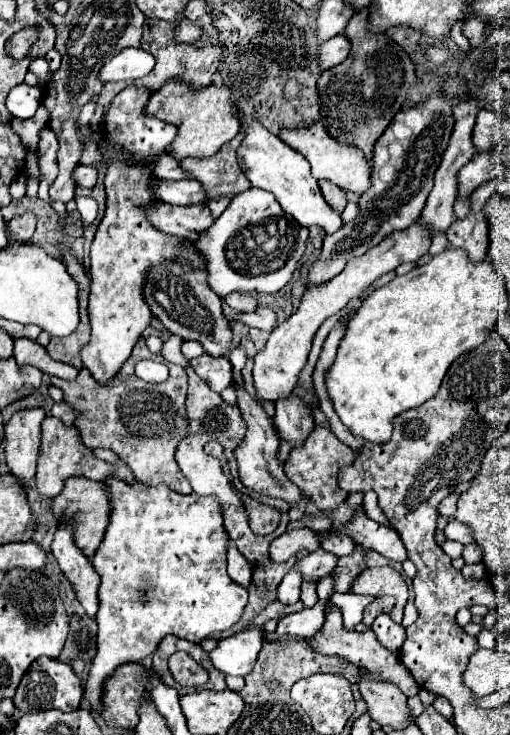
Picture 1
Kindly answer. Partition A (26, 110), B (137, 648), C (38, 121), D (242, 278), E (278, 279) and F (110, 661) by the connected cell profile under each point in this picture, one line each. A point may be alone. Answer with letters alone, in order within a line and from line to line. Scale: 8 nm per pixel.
A
B F
C
D E

